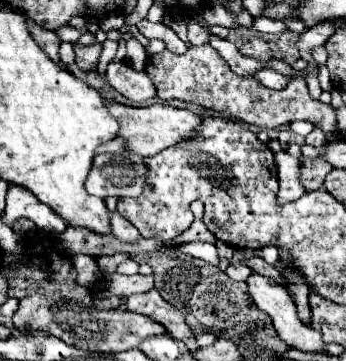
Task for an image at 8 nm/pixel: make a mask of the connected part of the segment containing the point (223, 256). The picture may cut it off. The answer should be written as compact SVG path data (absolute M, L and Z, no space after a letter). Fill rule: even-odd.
M220 240L216 242L215 246L218 253L218 267L222 271L224 271L226 267L228 267L228 265L230 264L230 260L234 253L234 248L226 245Z

